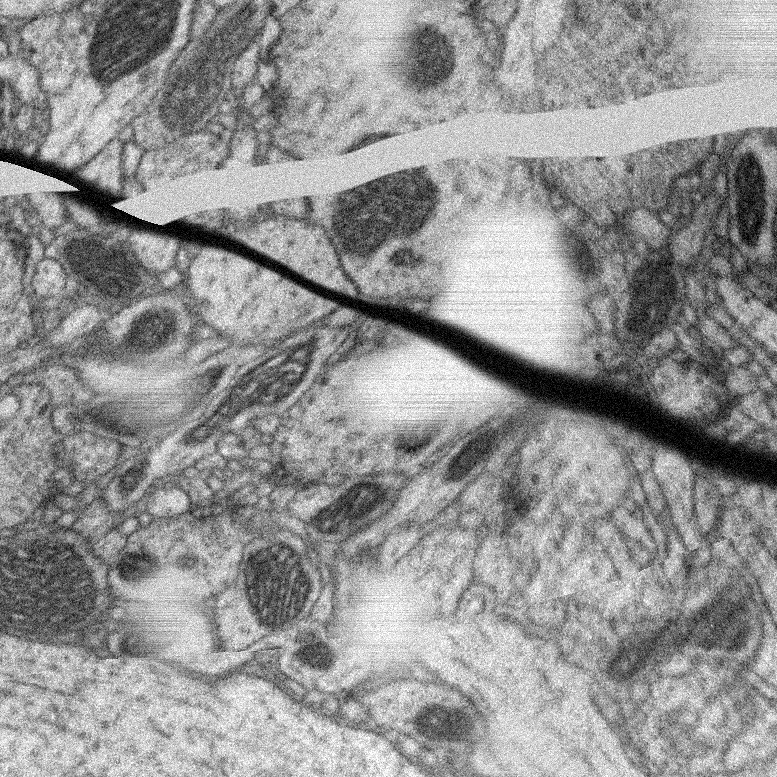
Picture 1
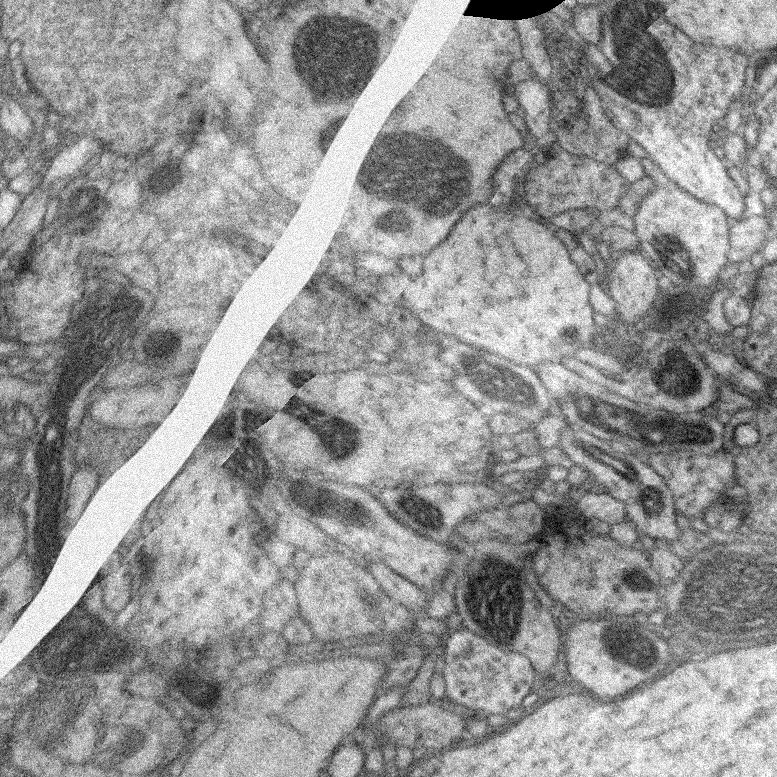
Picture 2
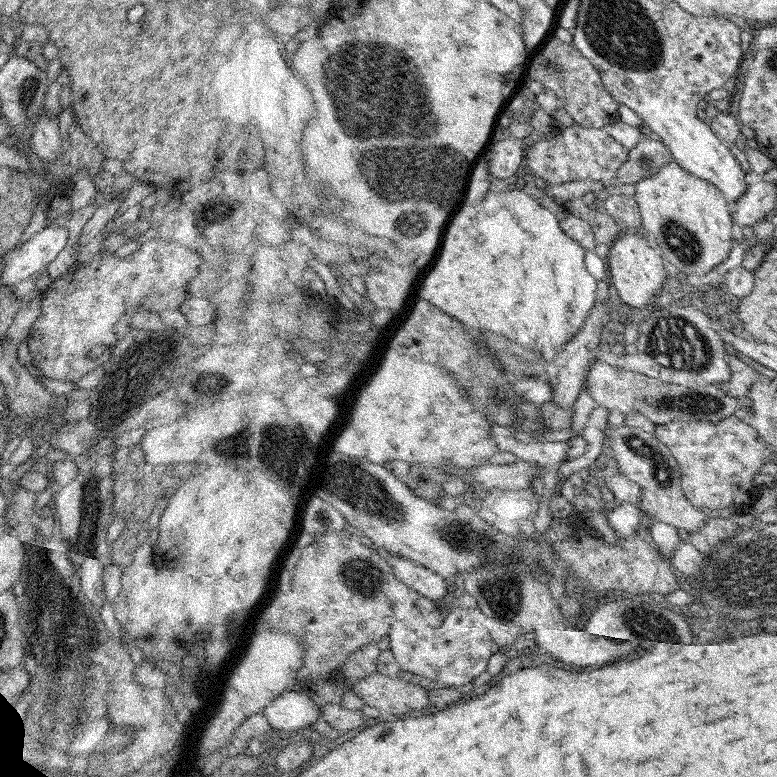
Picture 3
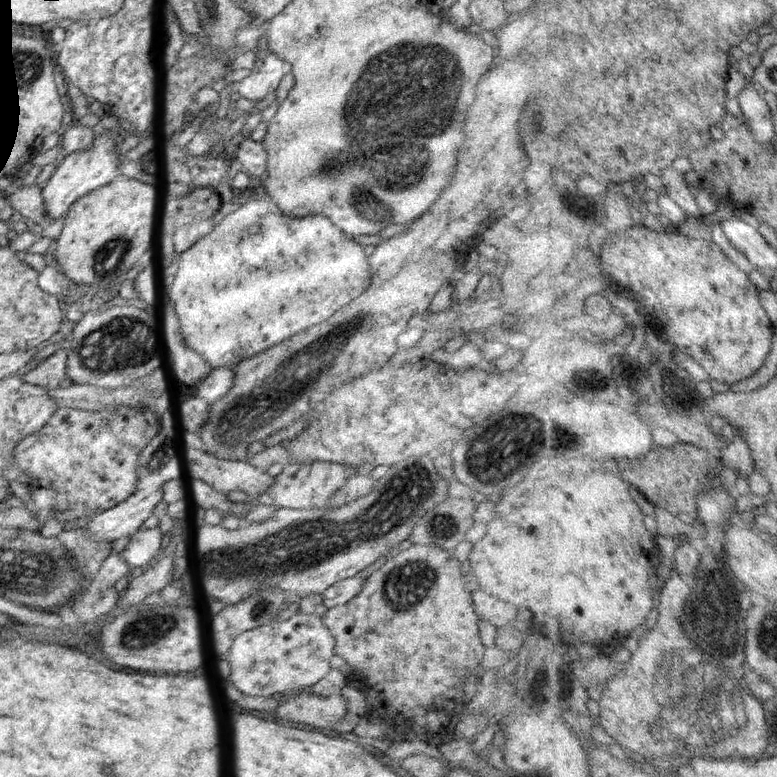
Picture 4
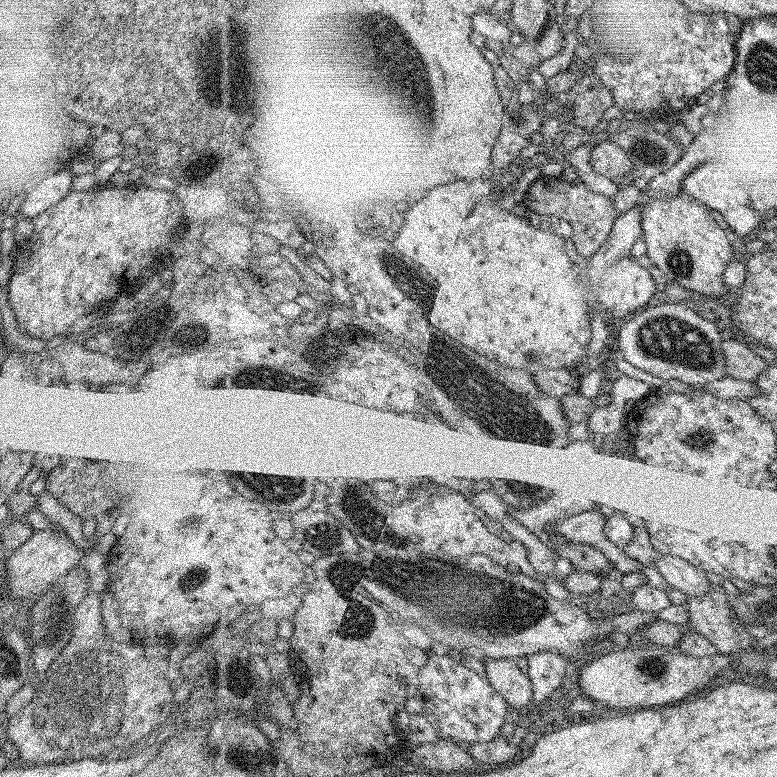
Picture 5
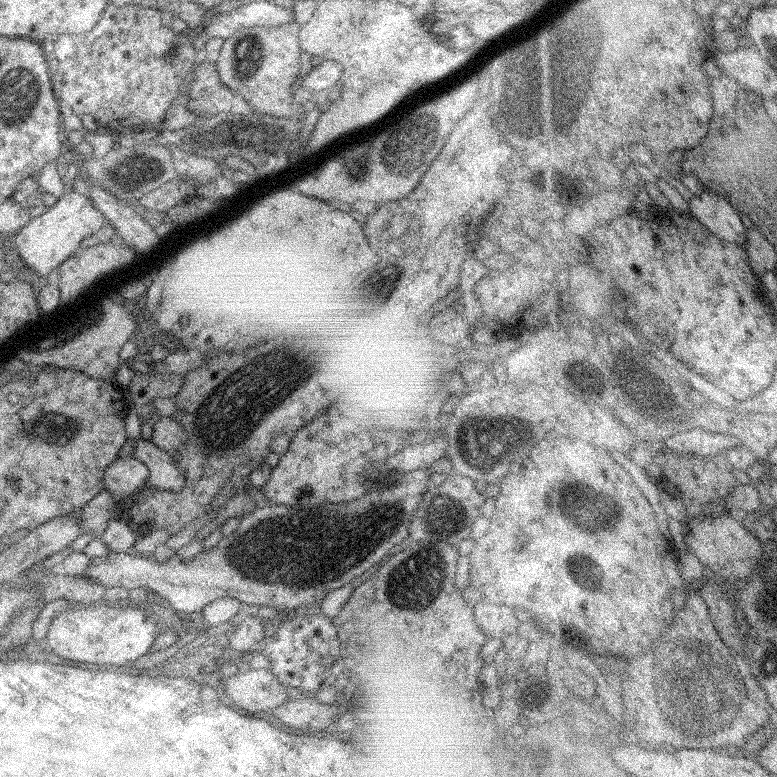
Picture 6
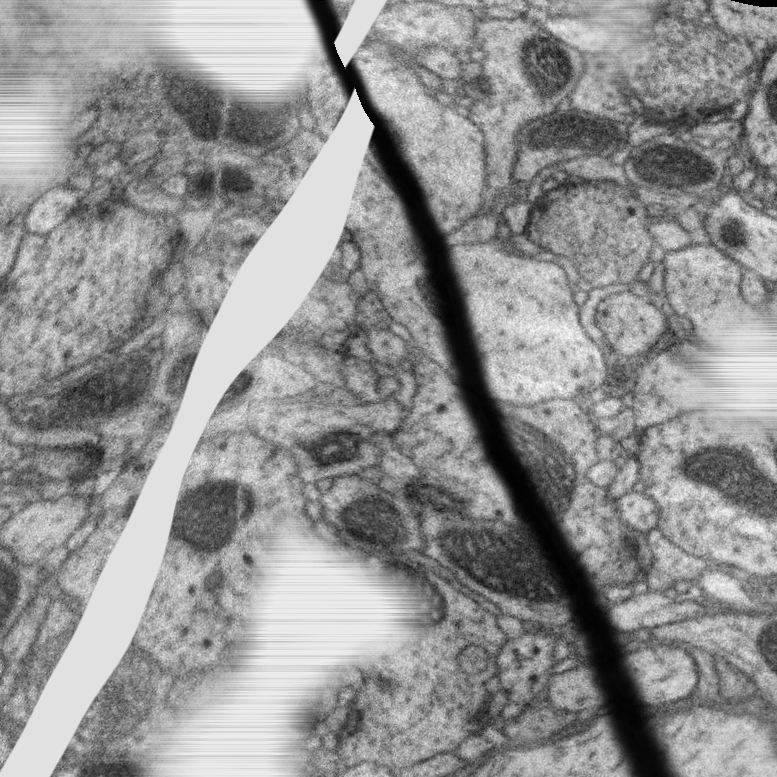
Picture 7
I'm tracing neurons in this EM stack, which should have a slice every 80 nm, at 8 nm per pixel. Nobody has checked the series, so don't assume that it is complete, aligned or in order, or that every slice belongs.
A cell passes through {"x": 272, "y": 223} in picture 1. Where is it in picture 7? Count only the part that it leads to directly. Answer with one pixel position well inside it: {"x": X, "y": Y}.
{"x": 494, "y": 325}

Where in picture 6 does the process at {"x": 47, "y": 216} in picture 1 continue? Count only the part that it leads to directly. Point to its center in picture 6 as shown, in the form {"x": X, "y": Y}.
{"x": 8, "y": 217}

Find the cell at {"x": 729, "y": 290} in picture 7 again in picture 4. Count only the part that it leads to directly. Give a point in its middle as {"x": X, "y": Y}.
{"x": 105, "y": 231}

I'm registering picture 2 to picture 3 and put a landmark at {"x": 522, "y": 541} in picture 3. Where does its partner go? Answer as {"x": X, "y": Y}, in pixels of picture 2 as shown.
{"x": 514, "y": 563}

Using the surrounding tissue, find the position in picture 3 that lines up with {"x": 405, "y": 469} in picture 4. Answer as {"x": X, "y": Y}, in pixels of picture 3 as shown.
{"x": 356, "y": 461}

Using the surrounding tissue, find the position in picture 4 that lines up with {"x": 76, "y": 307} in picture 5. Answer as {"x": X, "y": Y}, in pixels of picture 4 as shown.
{"x": 706, "y": 360}

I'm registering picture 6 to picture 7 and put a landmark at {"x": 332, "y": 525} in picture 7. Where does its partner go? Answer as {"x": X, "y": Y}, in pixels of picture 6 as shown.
{"x": 471, "y": 523}

